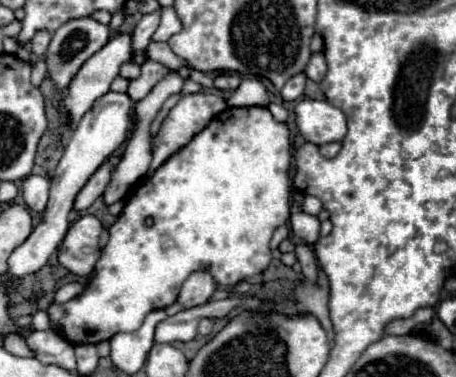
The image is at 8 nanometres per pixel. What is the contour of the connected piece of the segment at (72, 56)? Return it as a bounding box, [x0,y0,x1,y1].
[46,17,110,89]

